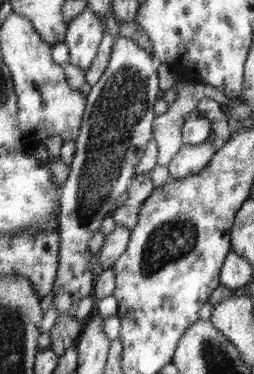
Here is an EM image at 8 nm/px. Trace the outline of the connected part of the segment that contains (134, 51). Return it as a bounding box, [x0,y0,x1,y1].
[53,37,160,314]

